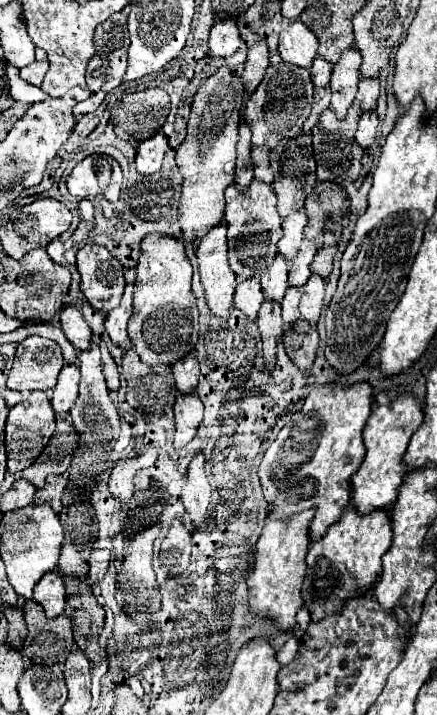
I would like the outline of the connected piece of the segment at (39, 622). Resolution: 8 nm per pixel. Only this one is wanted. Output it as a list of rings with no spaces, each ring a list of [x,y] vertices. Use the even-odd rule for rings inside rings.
[[[29,599],[23,605],[27,623],[27,637],[23,643],[23,655],[29,661],[47,661],[47,665],[63,665],[73,647],[71,621],[65,615],[55,619],[45,617],[43,607]]]

